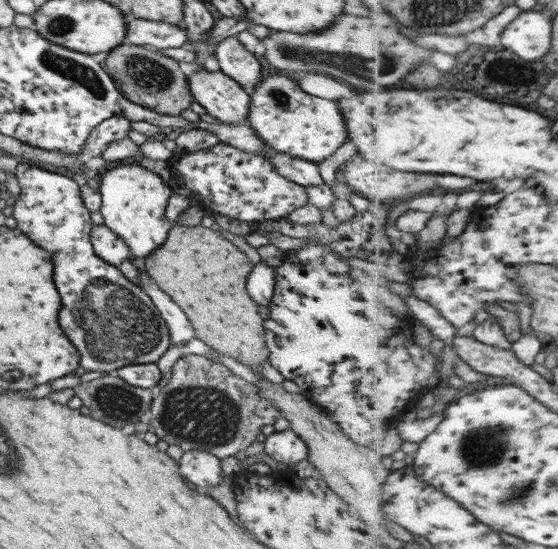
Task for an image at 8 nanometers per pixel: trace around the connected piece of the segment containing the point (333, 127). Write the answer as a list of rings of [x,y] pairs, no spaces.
[[[274,75],[263,78],[250,97],[249,118],[251,129],[271,149],[291,157],[318,162],[335,153],[348,137],[343,117],[333,101],[311,97],[299,89],[299,83],[288,76]]]

